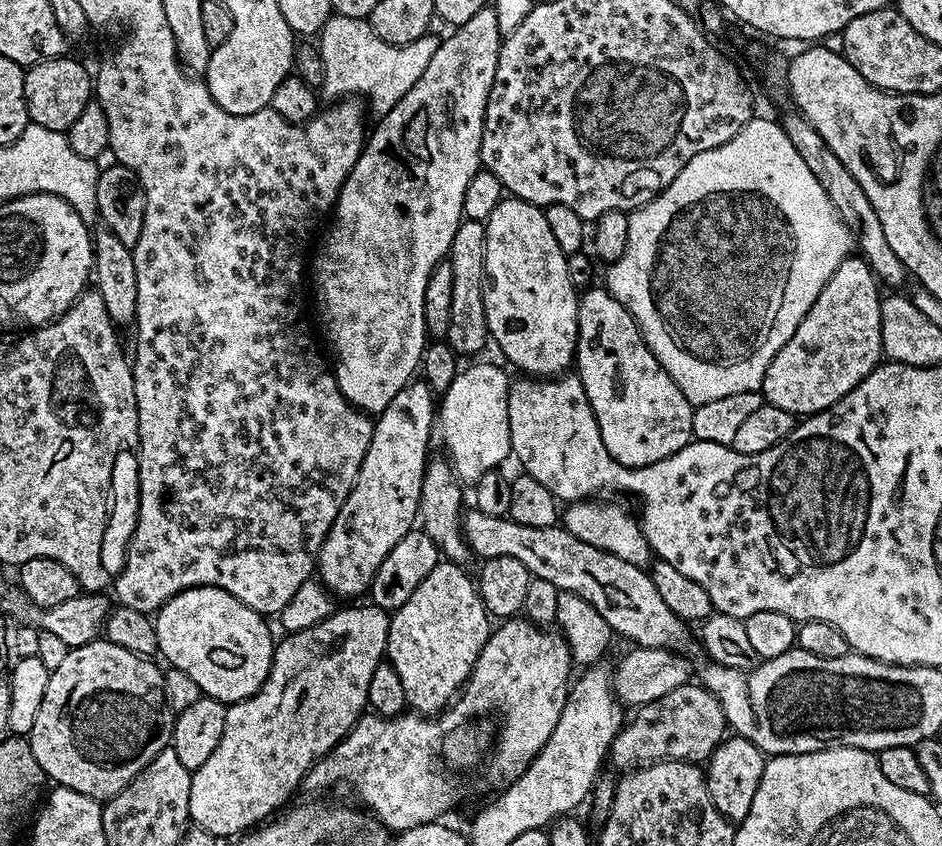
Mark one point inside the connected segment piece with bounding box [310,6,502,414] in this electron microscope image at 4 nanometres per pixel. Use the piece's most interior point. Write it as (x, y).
(396, 215)

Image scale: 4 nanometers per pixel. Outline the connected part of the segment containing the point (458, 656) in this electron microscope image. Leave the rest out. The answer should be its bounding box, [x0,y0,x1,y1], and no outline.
[387,562,490,717]

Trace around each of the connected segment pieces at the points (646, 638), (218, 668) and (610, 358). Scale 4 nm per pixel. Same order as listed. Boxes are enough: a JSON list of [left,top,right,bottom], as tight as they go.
[[462,511,689,649],[155,586,274,706],[574,286,694,468]]

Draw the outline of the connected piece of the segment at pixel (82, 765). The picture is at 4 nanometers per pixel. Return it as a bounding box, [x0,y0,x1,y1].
[30,638,174,802]

